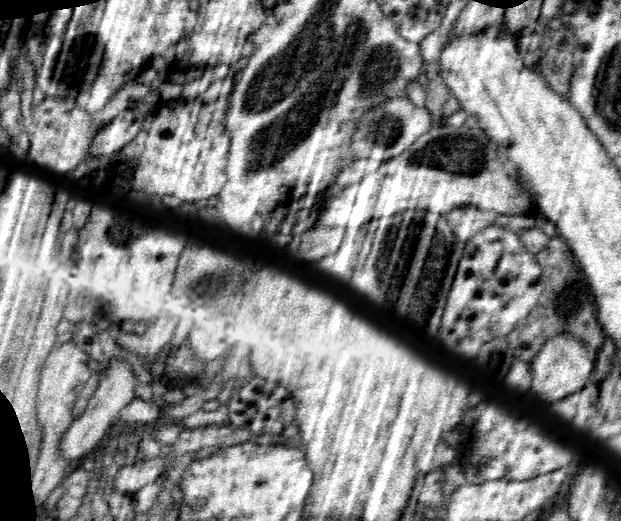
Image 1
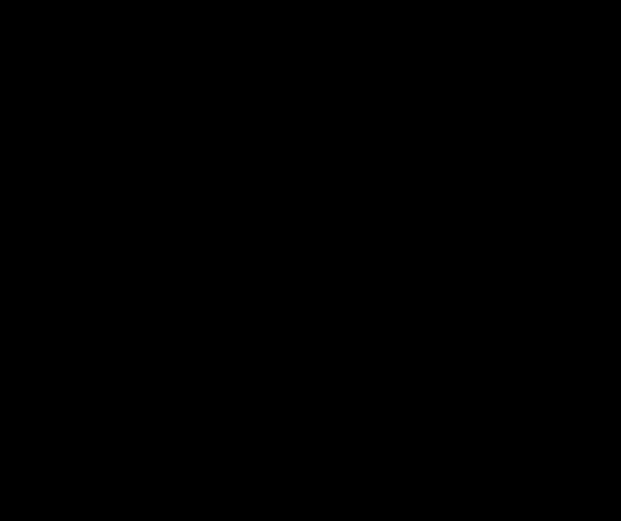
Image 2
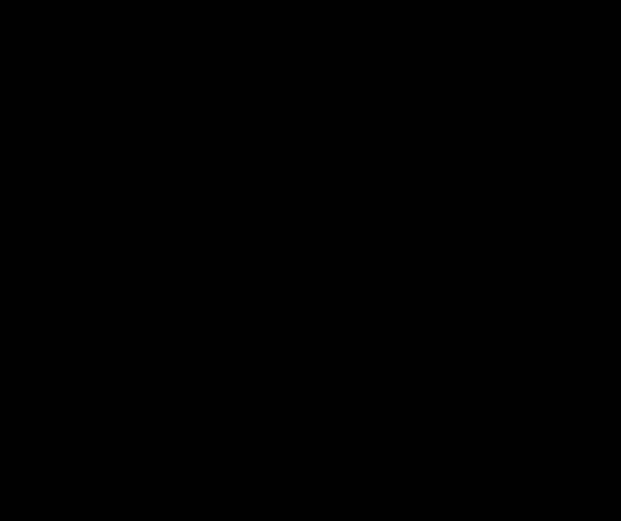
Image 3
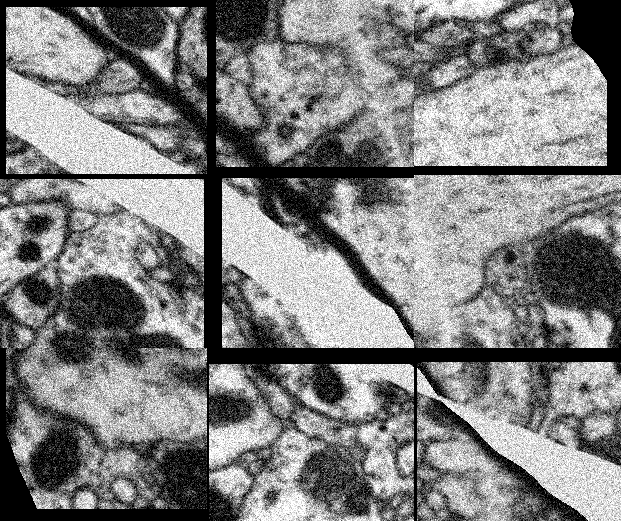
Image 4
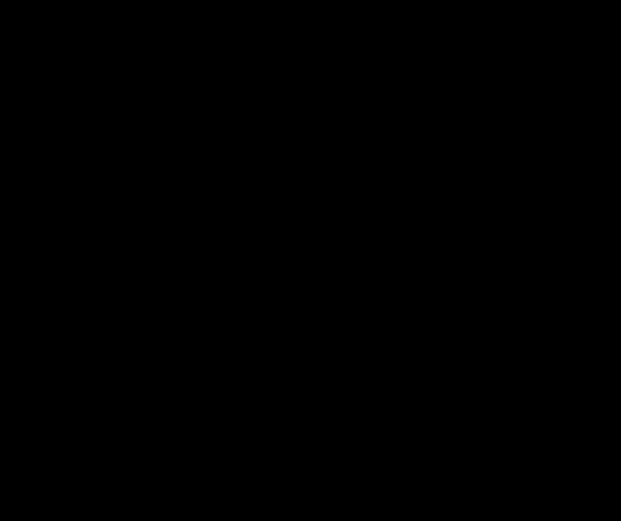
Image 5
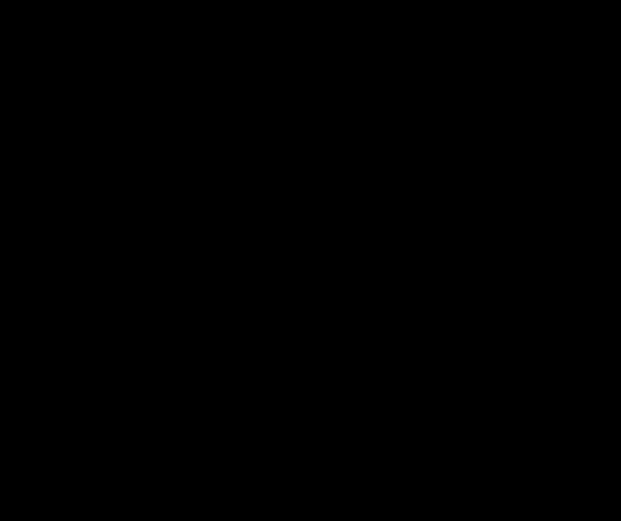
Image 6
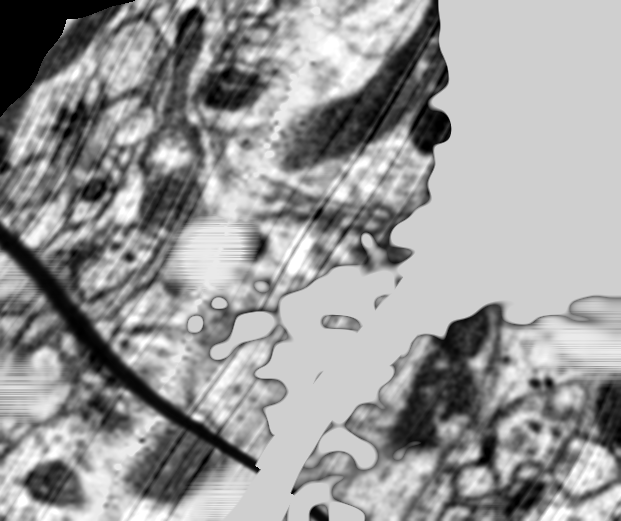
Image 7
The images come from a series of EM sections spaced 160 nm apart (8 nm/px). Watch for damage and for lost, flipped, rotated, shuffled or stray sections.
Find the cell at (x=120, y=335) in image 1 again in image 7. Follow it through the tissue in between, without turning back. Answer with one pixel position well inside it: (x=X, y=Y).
(x=152, y=306)

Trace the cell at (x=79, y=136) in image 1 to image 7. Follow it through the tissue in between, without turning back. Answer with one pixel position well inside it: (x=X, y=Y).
(x=124, y=61)

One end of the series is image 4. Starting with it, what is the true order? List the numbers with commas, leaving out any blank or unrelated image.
4, 7, 1

